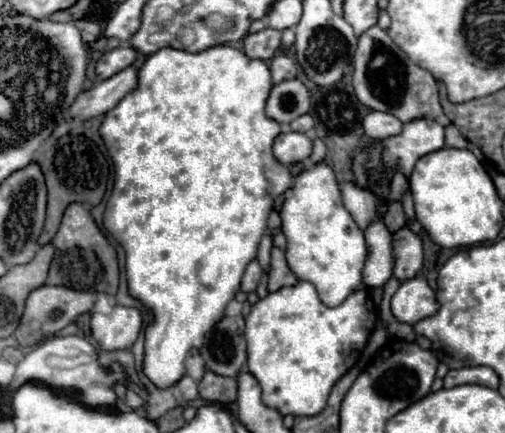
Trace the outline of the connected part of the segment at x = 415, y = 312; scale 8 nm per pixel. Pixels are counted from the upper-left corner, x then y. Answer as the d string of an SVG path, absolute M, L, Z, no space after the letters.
M422 276L402 282L392 296L392 314L406 324L416 324L422 318L430 318L438 312L438 308L440 304L436 292Z

